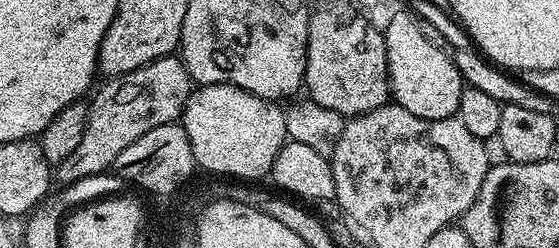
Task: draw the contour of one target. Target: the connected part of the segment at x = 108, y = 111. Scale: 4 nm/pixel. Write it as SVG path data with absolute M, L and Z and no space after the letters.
M171 54L125 75L109 78L98 87L95 88L96 96L94 91L88 103L86 133L82 133L78 149L55 168L55 178L61 184L107 172L115 164L118 153L122 153L126 145L134 145L142 133L150 133L150 129L158 129L158 125L177 122L184 114L194 82L183 60Z

